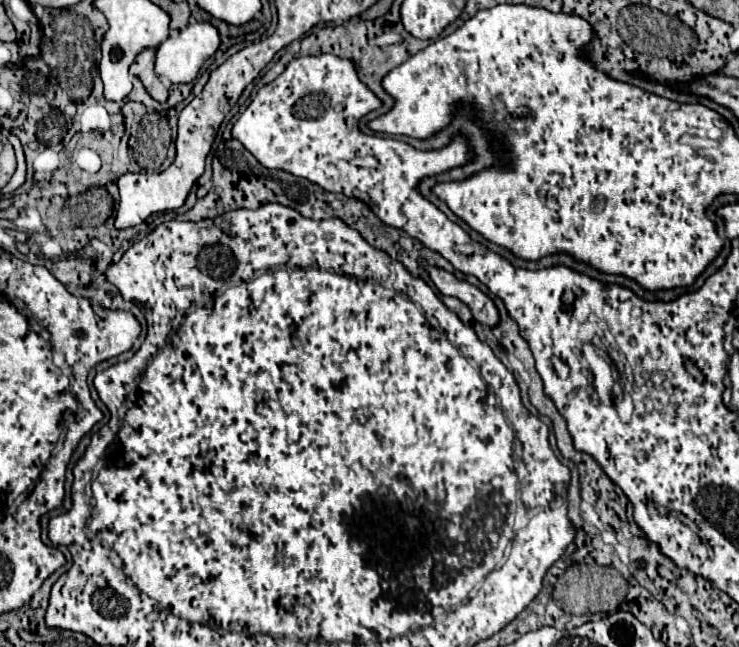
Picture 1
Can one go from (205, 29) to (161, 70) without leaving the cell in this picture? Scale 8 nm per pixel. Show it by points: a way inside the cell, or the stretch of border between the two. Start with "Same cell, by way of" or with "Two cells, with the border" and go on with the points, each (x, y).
Same cell, by way of (183, 47)

